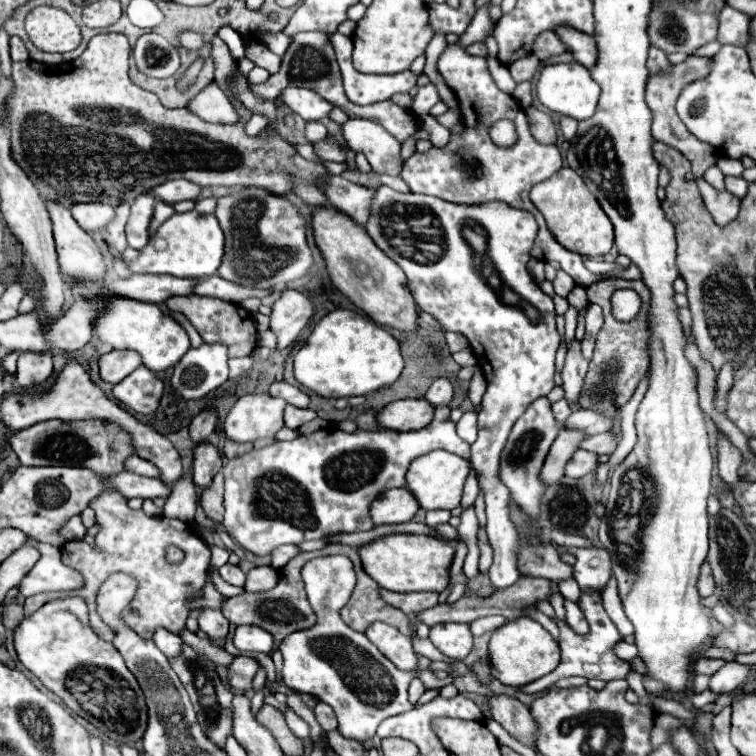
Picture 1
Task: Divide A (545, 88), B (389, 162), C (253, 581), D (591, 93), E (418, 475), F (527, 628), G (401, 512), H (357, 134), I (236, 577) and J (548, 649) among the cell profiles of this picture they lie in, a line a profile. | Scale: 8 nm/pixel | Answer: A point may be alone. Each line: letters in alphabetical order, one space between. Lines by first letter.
A D
B H
C
E
F J
G
I

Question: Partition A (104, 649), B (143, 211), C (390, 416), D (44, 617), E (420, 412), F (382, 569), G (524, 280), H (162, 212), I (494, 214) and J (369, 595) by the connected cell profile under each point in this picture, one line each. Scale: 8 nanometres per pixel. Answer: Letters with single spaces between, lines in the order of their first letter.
A D
B
C E
F
G I
H
J

